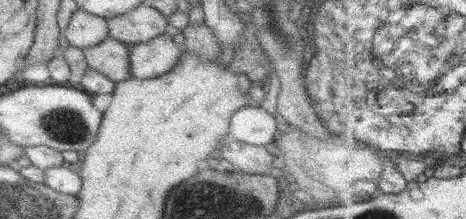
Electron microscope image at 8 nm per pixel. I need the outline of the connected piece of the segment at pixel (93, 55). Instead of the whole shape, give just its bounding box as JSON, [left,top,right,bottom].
[83,37,130,82]

